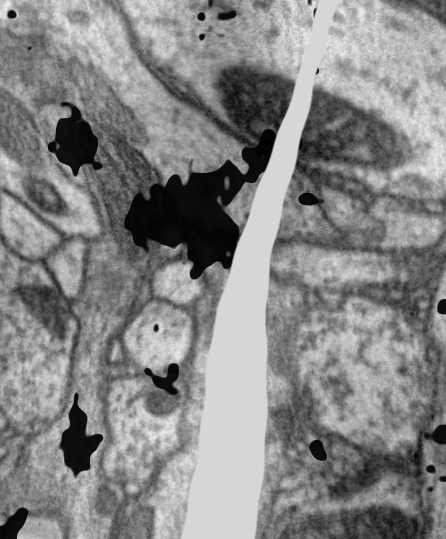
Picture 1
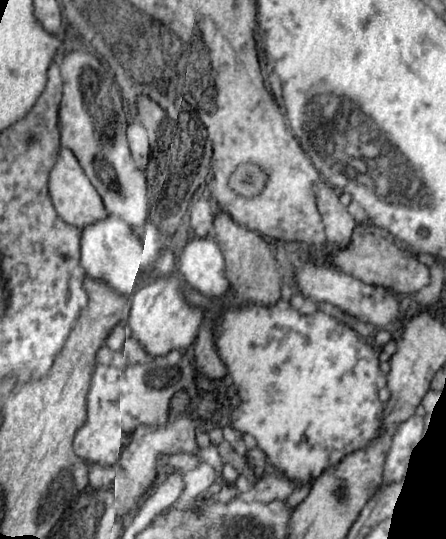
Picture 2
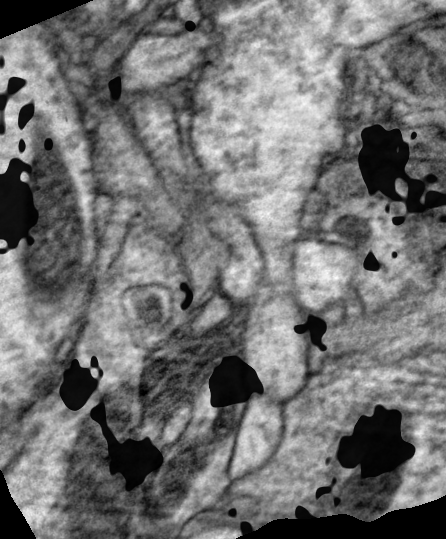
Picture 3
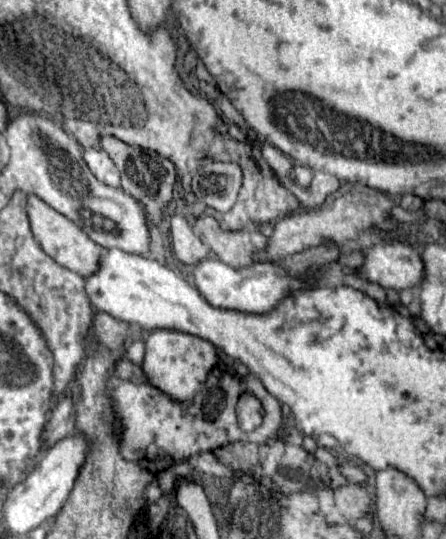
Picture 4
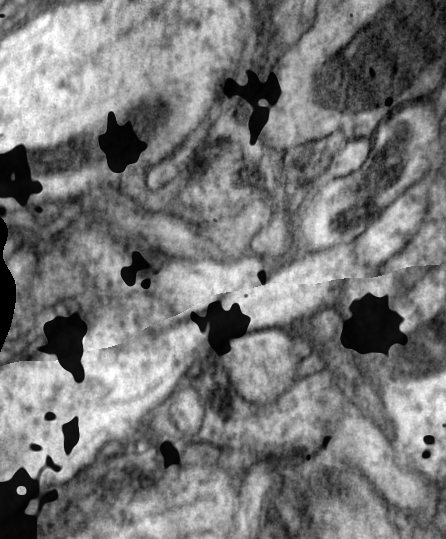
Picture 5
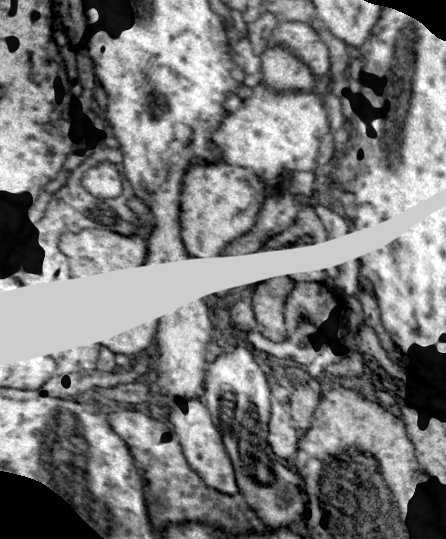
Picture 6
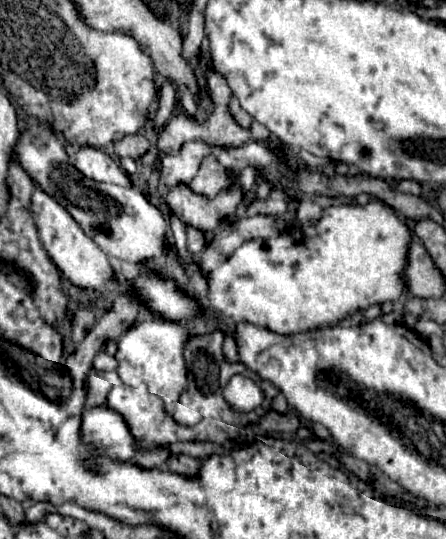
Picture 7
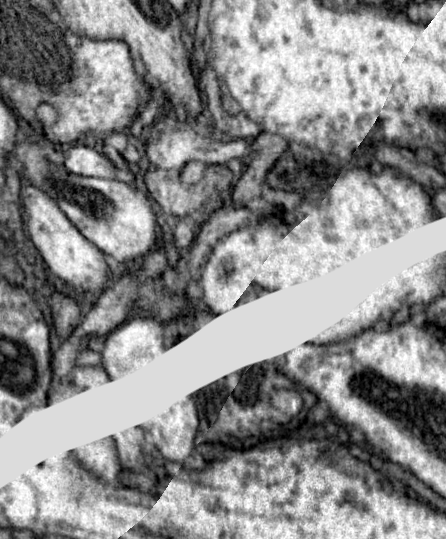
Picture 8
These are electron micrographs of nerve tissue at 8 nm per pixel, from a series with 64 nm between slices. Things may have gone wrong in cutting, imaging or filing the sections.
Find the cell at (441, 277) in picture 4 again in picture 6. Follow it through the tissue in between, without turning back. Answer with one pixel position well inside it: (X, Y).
(302, 38)

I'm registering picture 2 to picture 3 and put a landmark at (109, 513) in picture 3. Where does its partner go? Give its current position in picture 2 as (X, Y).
(121, 35)

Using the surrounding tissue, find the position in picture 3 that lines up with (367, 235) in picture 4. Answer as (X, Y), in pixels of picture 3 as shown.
(136, 150)

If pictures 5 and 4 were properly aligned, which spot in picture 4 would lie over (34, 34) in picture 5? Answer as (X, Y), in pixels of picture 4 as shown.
(413, 24)

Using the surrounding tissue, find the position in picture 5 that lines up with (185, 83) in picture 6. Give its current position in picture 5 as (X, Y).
(61, 376)

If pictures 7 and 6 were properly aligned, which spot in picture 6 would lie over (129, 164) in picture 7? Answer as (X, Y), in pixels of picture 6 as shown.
(294, 400)

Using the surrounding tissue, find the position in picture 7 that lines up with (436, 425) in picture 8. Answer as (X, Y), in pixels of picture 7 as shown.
(403, 422)

